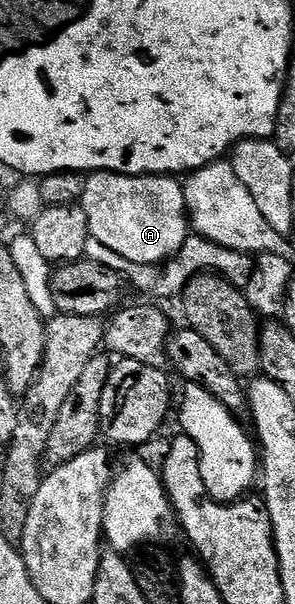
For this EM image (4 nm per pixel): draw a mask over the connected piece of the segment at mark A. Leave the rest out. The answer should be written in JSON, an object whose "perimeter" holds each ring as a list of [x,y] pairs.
{"perimeter":[[[95,171],[86,177],[84,183],[84,195],[82,196],[80,206],[87,216],[87,223],[90,229],[90,236],[95,237],[104,243],[104,246],[108,247],[111,251],[116,251],[124,259],[129,259],[131,263],[153,265],[155,267],[161,266],[163,263],[170,260],[174,254],[178,253],[181,249],[181,245],[187,239],[188,236],[188,214],[186,212],[186,200],[184,199],[184,191],[182,190],[183,182],[174,175],[159,175],[156,173],[145,173],[137,177],[136,175],[124,175],[123,173],[104,173],[101,171]]]}

